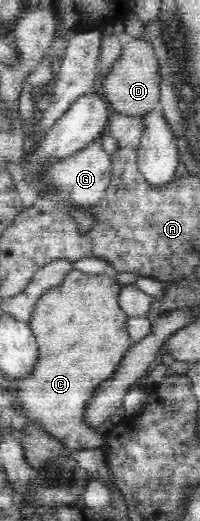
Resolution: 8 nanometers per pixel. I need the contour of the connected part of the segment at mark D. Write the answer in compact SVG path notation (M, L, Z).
M133 38L126 45L111 70L101 77L103 98L114 113L145 116L155 110L160 101L159 61L148 38Z

